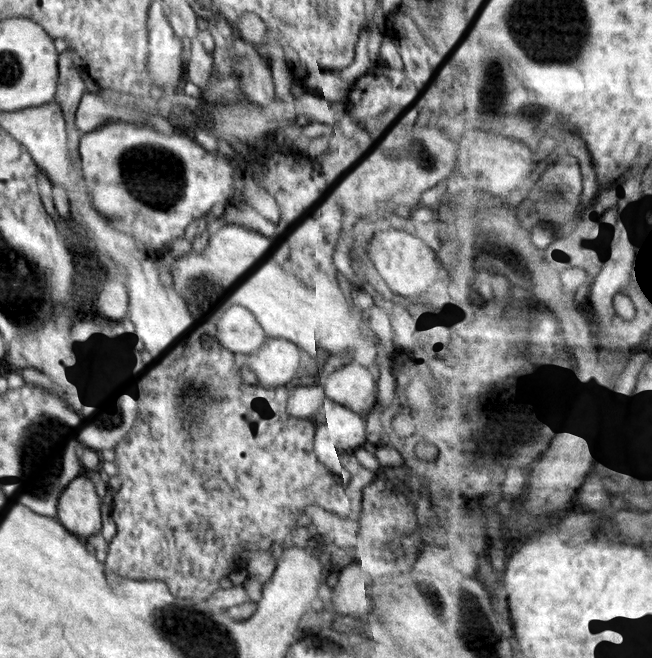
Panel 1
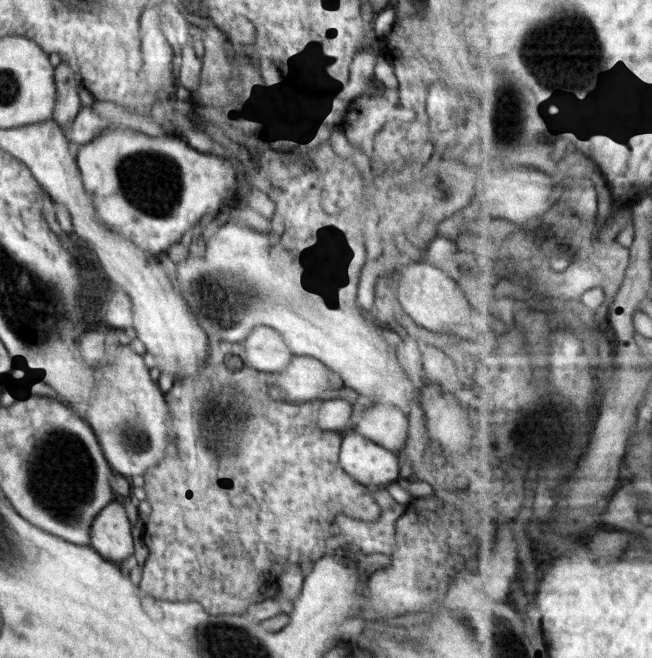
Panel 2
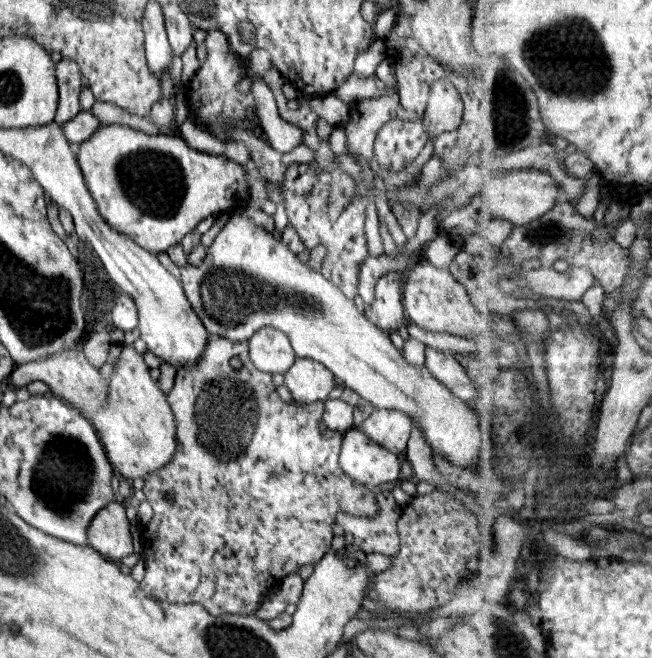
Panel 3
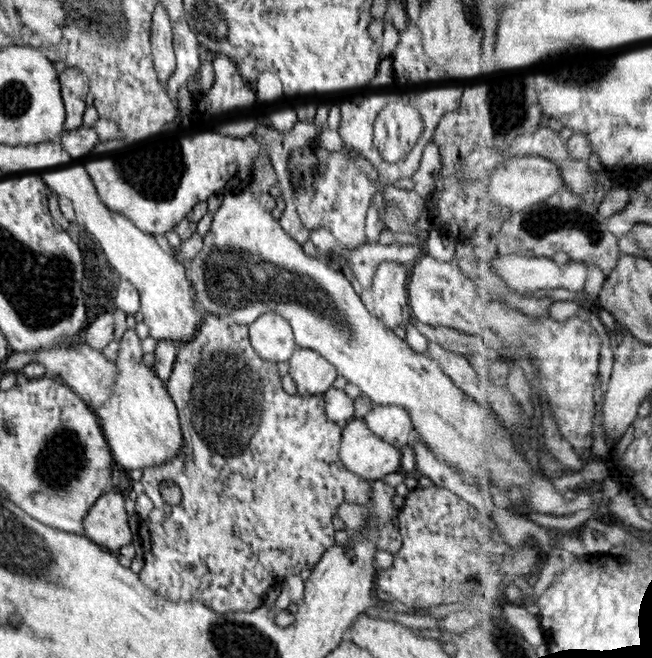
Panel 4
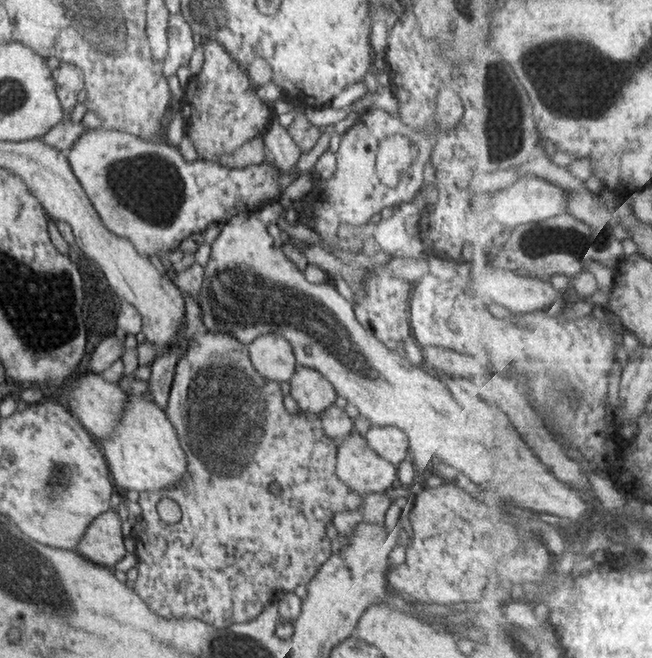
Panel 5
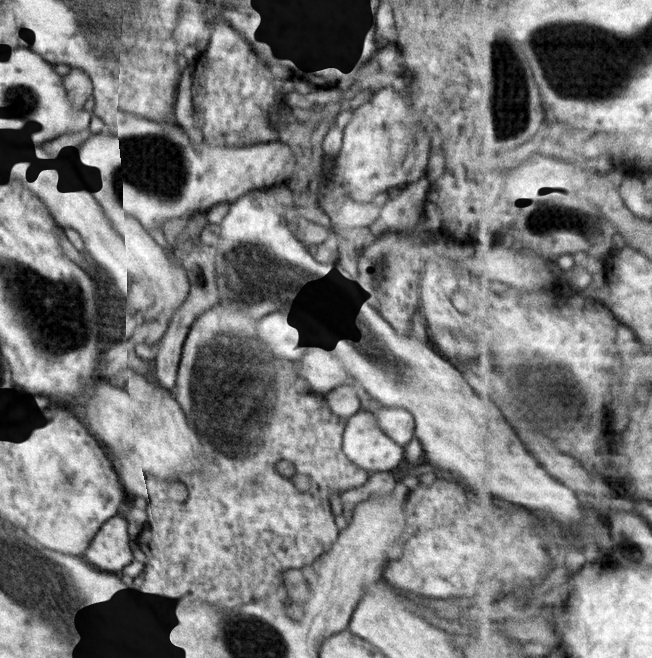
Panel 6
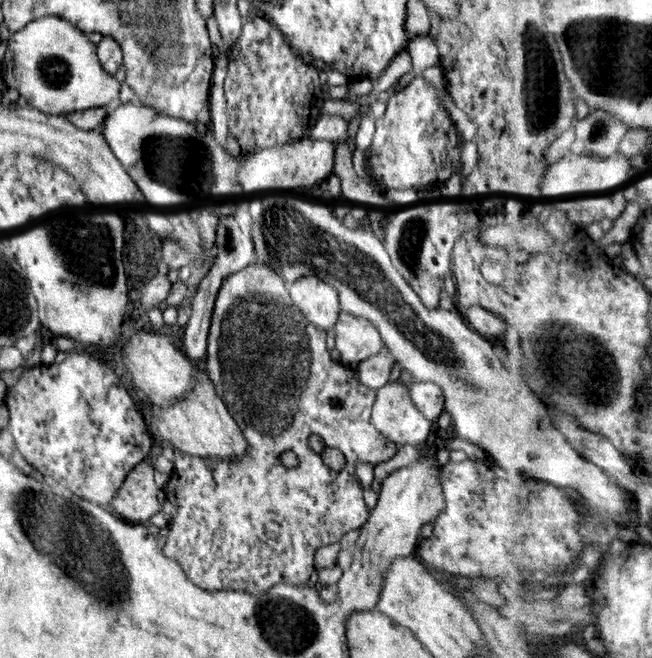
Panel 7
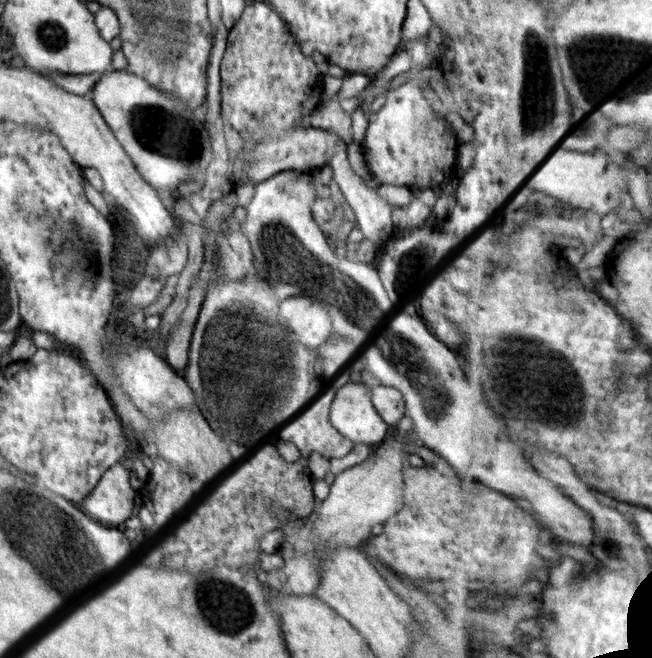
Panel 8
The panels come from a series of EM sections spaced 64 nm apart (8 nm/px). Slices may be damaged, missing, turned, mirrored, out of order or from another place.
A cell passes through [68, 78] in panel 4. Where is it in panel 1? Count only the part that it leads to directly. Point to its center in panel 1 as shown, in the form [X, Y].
[72, 84]

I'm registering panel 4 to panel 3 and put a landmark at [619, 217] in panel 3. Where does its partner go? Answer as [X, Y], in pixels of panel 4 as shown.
[616, 204]

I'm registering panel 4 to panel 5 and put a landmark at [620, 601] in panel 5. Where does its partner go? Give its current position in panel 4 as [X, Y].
[612, 604]

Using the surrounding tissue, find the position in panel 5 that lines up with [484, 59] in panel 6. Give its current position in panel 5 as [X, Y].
[478, 80]

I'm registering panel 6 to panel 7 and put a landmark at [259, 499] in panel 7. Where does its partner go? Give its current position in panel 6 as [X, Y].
[230, 523]

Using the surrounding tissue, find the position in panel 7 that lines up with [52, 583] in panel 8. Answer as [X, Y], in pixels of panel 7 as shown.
[81, 585]

